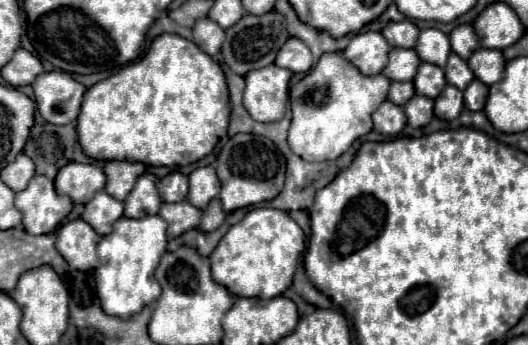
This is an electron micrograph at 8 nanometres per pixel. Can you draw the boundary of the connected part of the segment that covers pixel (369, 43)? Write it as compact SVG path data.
M366 31L366 33L354 35L342 53L348 61L354 61L354 65L358 65L362 73L376 75L386 67L390 45L382 33Z

